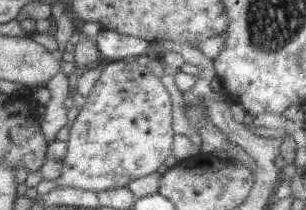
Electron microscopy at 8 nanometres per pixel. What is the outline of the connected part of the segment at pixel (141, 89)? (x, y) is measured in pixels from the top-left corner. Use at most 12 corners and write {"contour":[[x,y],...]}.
{"contour":[[133,59],[108,63],[70,124],[56,187],[154,174],[172,100]]}

